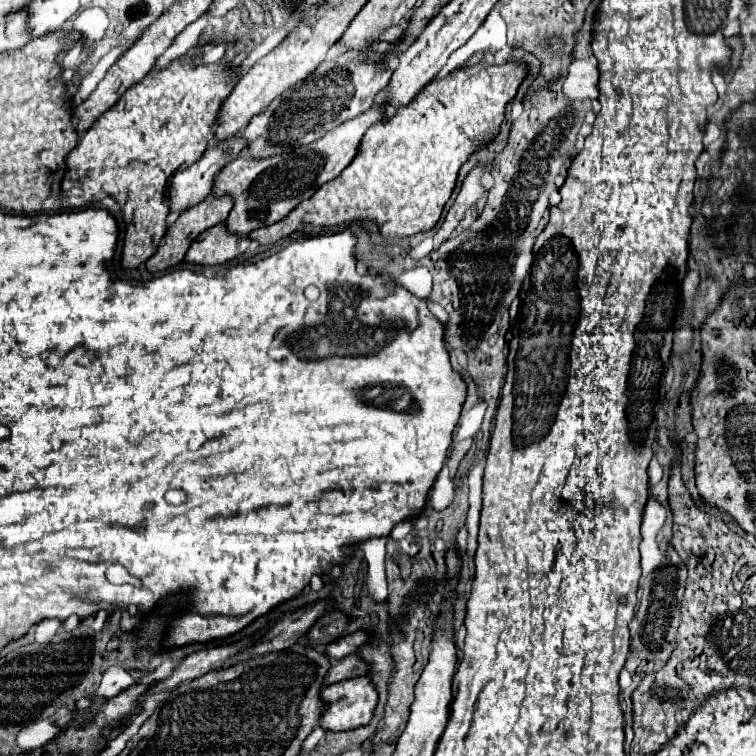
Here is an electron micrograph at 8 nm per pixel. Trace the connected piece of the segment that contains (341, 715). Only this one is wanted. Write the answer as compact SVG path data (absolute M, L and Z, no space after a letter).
M355 677L355 679L349 679L347 683L335 683L327 689L323 689L319 699L321 699L321 703L323 701L327 703L325 711L321 713L319 727L325 731L331 731L331 733L337 733L337 731L349 731L349 729L367 725L371 721L371 715L375 711L375 703L377 703L377 691L375 691L375 687L371 687L371 683L367 683L367 679Z

